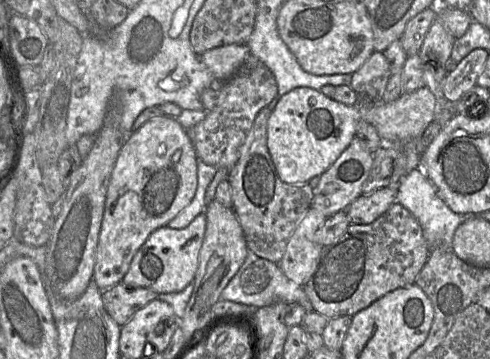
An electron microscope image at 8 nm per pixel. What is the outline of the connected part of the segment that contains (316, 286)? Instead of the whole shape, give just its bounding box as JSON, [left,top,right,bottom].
[302,203,430,319]

